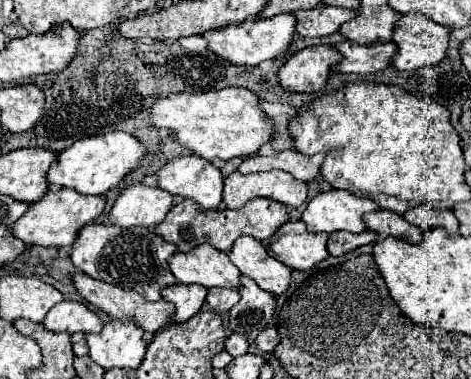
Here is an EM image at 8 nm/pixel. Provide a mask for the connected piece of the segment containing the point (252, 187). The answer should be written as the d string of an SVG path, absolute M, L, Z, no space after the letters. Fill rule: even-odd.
M270 170L262 174L232 172L224 178L222 200L226 208L238 208L252 198L270 198L290 208L298 208L308 194L308 186L282 170Z

